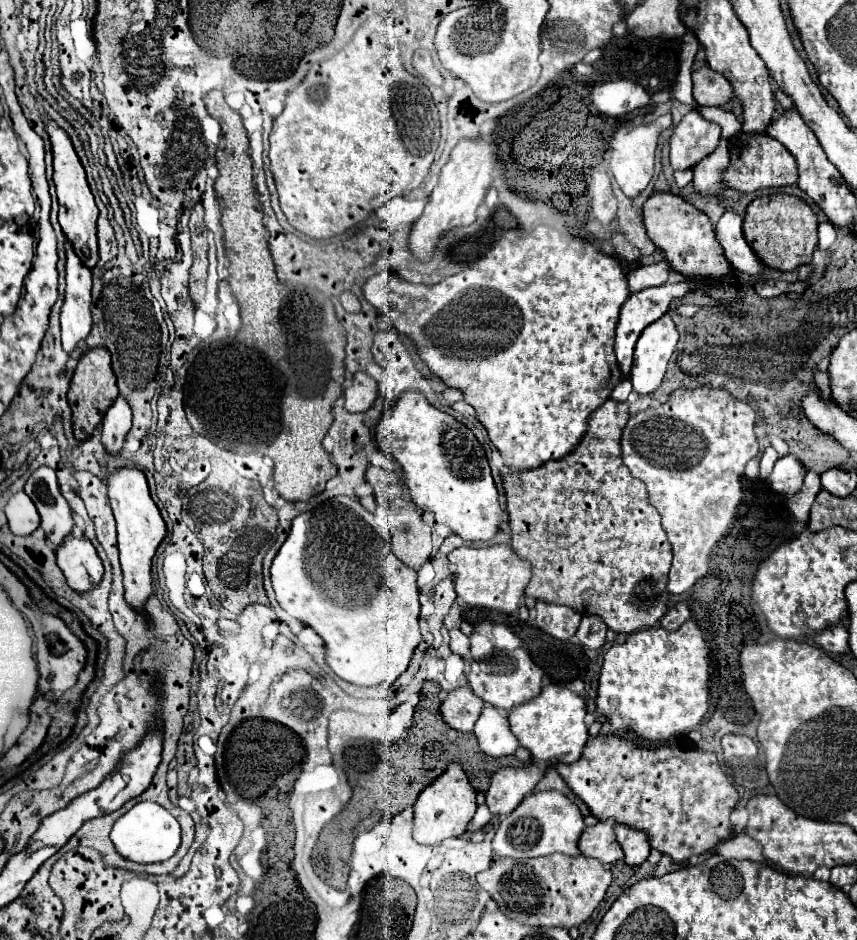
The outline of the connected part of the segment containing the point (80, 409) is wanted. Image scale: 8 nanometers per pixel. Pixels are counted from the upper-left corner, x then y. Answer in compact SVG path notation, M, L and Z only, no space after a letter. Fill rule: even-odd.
M104 346L90 348L78 360L78 366L74 370L74 378L68 390L68 404L72 408L74 436L78 440L86 440L98 428L98 424L104 418L104 412L108 410L108 406L114 402L116 396L118 396L118 386L116 386L116 376L112 372L112 358L110 358L108 348Z

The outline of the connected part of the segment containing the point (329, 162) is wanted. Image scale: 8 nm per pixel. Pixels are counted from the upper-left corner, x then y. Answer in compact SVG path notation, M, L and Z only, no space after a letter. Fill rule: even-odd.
M372 16L358 28L354 38L342 50L338 50L328 60L316 62L310 68L310 72L306 74L302 84L294 92L288 94L284 112L274 120L272 134L270 134L270 172L276 180L276 188L278 188L278 196L280 196L280 208L286 214L288 222L296 230L304 232L310 238L332 238L336 234L342 234L348 228L362 222L370 212L384 206L394 196L402 196L402 194L408 194L414 188L418 188L430 172L430 166L434 162L434 154L436 154L436 148L438 148L438 140L440 140L440 114L438 114L438 108L432 100L432 94L430 94L428 86L424 86L416 76L412 76L402 66L400 48L396 46L394 38L390 36L384 18L382 16Z

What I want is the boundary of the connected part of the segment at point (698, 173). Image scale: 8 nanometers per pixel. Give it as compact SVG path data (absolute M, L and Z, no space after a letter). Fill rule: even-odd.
M720 140L716 152L700 160L694 172L694 190L702 196L722 196L726 192L724 184L720 184L720 176L724 176L724 168L728 168L728 140ZM716 184L716 186L712 186Z

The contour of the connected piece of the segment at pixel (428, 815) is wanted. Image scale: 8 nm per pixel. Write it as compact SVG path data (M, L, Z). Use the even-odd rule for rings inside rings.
M452 762L446 770L420 792L414 804L414 840L420 844L438 844L446 838L466 832L468 822L476 812L476 790L470 784L460 762Z

